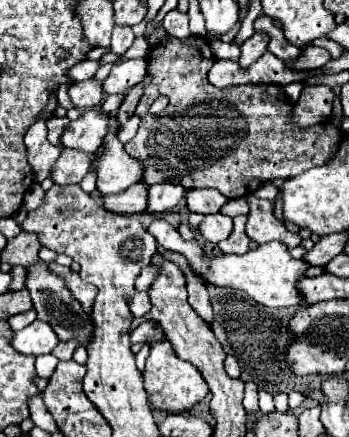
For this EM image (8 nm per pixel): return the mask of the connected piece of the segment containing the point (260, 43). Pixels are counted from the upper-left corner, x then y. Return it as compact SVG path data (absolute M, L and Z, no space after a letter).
M254 33L248 41L244 41L240 45L240 57L238 57L238 65L242 69L250 67L254 61L258 61L264 53L266 53L266 45L268 45L268 35L266 33Z

